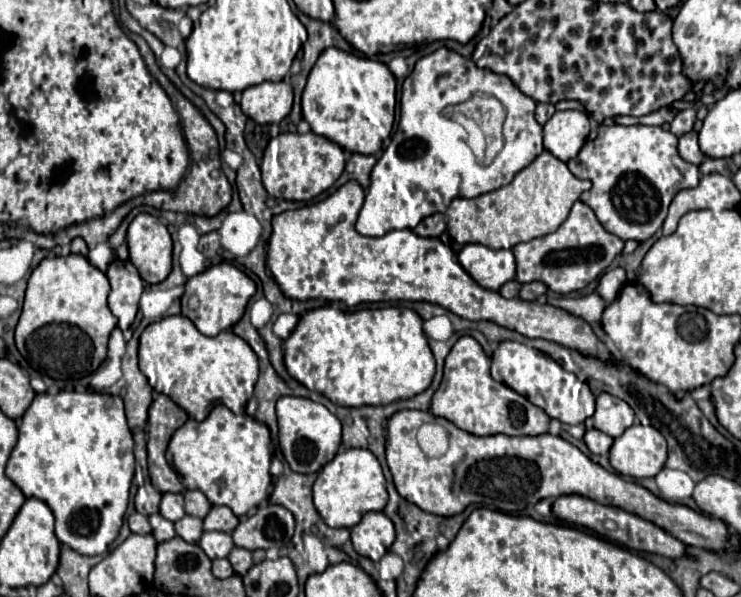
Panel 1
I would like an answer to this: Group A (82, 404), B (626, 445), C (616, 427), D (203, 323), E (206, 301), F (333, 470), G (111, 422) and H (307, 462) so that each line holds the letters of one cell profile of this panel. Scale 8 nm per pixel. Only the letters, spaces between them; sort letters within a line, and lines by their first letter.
A G
B
C
D E
F
H

